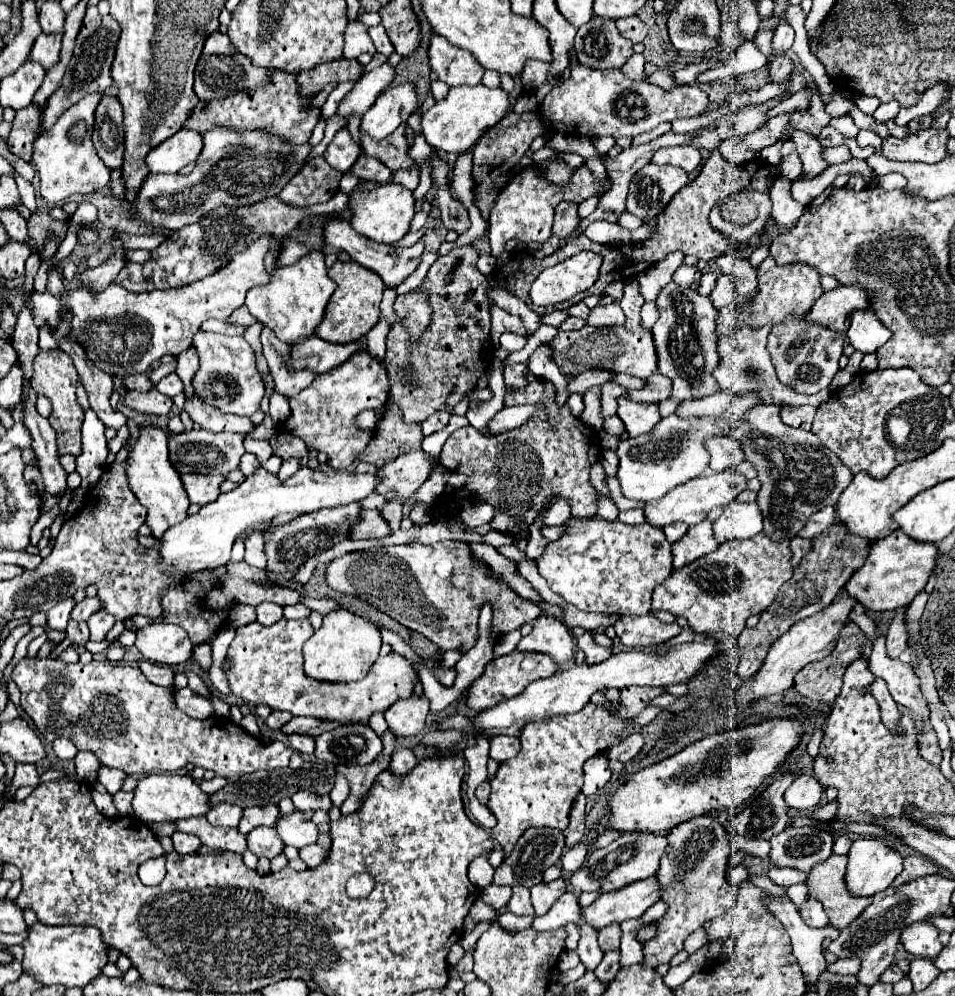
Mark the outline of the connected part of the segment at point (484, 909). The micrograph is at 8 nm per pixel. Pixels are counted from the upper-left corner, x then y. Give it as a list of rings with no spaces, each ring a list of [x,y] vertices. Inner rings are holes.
[[[478,899],[474,902],[469,914],[477,923],[487,920],[494,920],[497,918],[497,911],[483,902],[481,899]]]

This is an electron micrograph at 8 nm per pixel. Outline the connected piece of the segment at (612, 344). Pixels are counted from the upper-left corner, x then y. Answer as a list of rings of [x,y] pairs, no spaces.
[[[632,279],[624,285],[624,294],[620,302],[625,312],[626,322],[618,327],[582,327],[580,331],[560,331],[554,343],[550,345],[554,351],[554,359],[560,367],[560,371],[566,377],[580,375],[586,369],[608,369],[616,373],[628,373],[634,377],[648,379],[656,369],[656,351],[654,351],[654,339],[650,335],[650,329],[642,327],[640,310],[645,300],[638,287],[638,279]]]

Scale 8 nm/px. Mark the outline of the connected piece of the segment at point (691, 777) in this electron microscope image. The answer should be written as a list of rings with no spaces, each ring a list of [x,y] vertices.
[[[774,717],[758,725],[720,731],[688,745],[680,753],[634,773],[610,797],[610,829],[616,831],[670,831],[672,827],[710,813],[742,807],[756,789],[798,747],[804,727],[798,719]]]

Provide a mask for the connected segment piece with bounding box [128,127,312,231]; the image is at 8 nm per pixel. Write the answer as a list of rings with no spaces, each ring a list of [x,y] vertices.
[[[224,127],[210,129],[204,135],[204,149],[196,161],[196,167],[190,175],[148,175],[148,179],[142,183],[140,193],[130,203],[130,213],[140,221],[152,223],[164,231],[176,231],[184,225],[198,223],[198,219],[210,215],[210,211],[226,205],[226,207],[244,207],[258,201],[264,201],[268,197],[274,197],[282,191],[282,187],[300,173],[306,157],[312,151],[310,143],[304,145],[292,145],[286,143],[286,139],[278,139],[276,135],[270,135],[268,131],[226,131]]]

